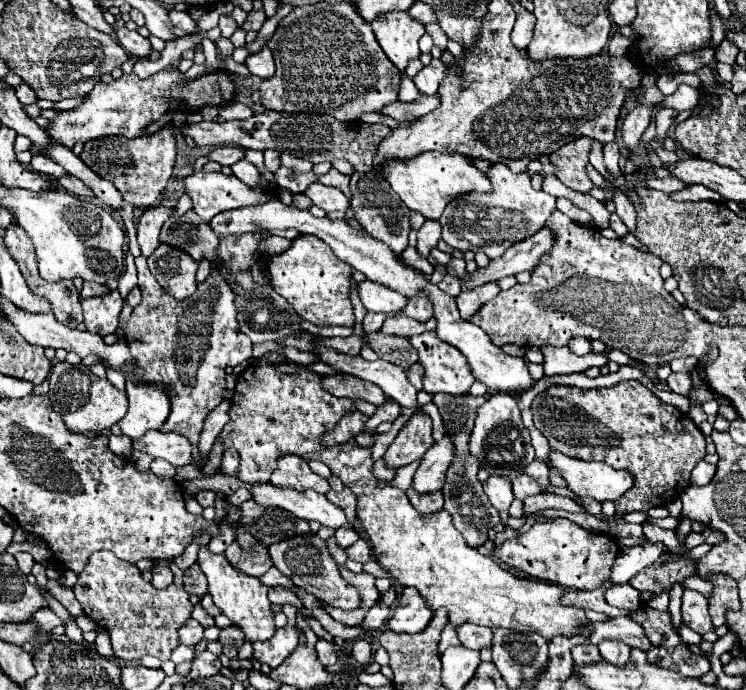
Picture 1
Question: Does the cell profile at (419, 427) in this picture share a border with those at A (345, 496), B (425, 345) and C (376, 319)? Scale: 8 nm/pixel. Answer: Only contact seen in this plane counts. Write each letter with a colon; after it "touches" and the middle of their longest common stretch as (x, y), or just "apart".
A: apart
B: apart
C: apart

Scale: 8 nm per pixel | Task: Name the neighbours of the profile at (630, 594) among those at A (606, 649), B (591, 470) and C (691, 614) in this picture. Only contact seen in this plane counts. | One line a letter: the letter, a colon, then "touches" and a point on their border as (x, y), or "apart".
A: apart
B: apart
C: apart

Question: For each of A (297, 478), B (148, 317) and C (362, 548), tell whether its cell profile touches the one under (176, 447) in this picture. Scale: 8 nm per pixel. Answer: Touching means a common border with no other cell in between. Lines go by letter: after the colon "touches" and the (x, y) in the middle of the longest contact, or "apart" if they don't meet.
A: apart
B: touches (185, 436)
C: apart

